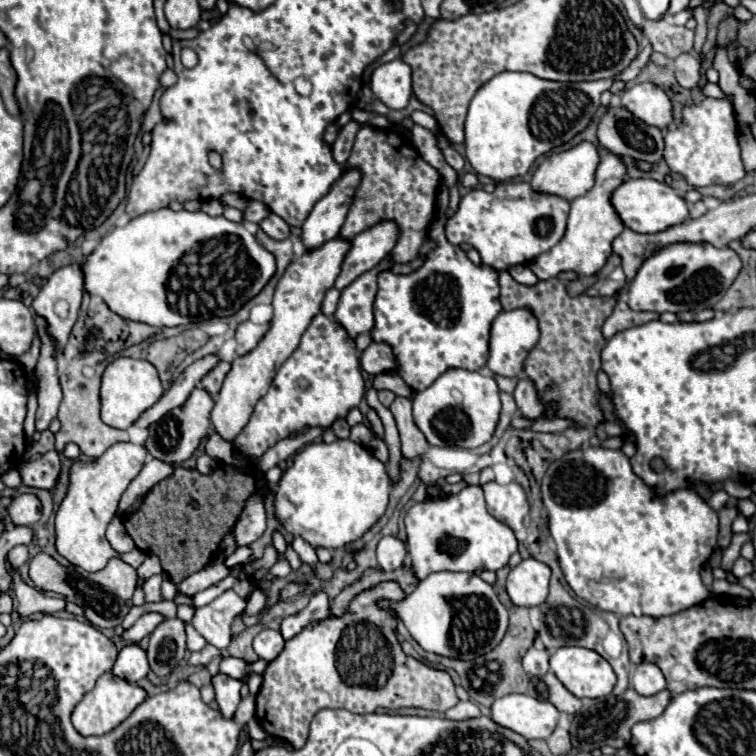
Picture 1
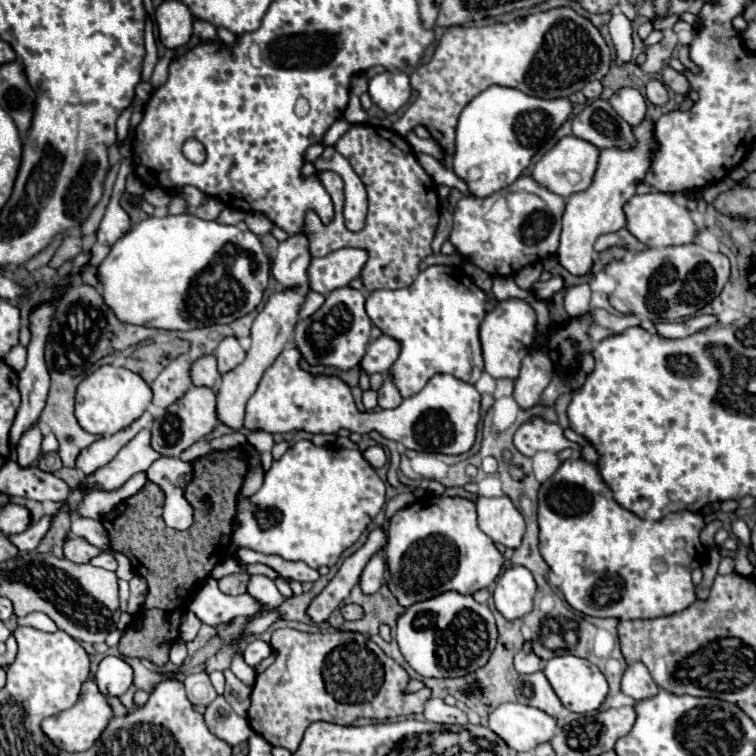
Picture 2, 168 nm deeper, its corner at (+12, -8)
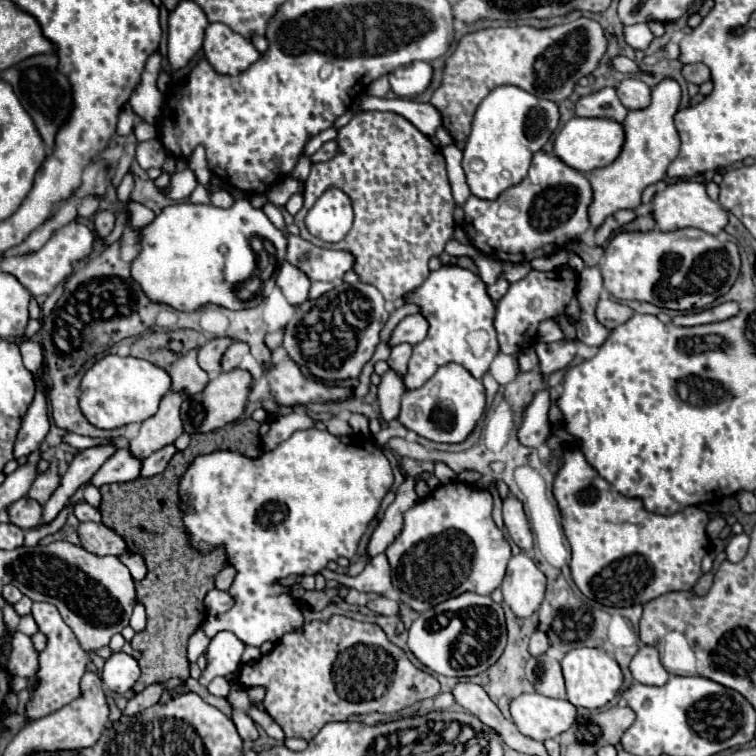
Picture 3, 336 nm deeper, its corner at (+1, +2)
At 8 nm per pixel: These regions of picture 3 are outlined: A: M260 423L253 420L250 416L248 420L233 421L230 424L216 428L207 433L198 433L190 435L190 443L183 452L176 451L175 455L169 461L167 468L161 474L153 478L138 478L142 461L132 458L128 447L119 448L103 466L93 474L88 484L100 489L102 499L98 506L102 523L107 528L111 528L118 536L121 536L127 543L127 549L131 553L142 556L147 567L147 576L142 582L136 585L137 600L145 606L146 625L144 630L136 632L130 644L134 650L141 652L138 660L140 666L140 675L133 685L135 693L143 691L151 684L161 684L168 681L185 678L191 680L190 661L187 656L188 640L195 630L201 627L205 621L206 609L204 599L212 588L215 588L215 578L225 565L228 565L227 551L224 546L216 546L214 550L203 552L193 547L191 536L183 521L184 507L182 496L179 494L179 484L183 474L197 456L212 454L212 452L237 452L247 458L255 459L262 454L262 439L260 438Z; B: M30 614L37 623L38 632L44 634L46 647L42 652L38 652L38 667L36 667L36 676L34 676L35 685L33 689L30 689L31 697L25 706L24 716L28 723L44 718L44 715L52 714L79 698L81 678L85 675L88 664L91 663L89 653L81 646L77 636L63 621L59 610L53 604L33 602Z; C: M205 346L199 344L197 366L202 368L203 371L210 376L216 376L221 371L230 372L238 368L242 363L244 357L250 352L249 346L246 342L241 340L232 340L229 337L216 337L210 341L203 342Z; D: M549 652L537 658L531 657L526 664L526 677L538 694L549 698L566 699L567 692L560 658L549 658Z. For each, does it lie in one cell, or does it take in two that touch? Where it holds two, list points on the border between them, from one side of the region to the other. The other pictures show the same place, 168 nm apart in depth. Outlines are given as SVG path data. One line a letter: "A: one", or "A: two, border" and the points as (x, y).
A: two, border (138, 478), (130, 481), (107, 483), (100, 489)
B: one
C: two, border (233, 340), (222, 354), (220, 360), (222, 370)
D: one

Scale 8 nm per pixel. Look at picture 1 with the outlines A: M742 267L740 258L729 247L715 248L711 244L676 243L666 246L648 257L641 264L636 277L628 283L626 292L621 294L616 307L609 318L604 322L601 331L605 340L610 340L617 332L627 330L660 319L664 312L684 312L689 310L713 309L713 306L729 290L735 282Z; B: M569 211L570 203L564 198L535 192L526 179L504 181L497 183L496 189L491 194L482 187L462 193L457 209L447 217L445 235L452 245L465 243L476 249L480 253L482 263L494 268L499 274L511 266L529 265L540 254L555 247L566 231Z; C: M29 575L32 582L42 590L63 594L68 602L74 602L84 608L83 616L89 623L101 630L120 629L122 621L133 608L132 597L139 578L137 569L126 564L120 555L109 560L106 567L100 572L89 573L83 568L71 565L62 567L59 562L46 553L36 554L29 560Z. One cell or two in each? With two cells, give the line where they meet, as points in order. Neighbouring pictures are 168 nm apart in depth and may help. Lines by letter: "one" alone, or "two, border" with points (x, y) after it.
A: two, border (620, 297), (633, 309), (653, 310), (660, 314)
B: one
C: one

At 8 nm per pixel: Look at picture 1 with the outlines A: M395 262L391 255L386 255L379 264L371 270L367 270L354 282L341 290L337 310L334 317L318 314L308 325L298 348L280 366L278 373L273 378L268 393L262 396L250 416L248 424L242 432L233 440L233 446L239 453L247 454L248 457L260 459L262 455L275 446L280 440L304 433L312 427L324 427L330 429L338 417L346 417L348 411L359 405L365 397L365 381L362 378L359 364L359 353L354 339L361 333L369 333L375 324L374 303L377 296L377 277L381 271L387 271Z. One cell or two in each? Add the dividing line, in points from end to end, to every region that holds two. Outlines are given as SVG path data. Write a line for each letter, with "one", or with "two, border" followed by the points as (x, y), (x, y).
A: two, border (333, 317), (343, 328), (353, 339)

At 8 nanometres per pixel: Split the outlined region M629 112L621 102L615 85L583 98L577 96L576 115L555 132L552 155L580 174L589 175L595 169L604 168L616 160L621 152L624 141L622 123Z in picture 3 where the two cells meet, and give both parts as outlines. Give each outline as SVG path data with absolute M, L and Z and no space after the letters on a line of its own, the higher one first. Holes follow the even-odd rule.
M615 85L603 88L595 94L587 94L583 98L577 96L575 104L575 113L581 118L601 118L618 124L623 123L629 112L621 102Z
M575 115L555 132L552 155L580 174L589 175L617 159L624 141L623 125L601 118L581 118Z

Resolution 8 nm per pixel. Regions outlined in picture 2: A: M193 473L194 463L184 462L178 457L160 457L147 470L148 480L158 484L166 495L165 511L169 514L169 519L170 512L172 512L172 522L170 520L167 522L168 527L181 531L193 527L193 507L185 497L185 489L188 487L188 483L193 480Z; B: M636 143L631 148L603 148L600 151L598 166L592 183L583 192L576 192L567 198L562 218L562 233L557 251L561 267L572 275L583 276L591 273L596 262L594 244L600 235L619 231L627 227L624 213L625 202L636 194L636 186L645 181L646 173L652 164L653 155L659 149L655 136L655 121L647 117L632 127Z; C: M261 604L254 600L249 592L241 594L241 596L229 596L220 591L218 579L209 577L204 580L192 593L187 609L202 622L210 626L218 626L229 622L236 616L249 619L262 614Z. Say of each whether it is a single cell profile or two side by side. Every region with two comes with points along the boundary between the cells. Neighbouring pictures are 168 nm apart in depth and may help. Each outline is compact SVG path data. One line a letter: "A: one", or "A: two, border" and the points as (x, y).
A: one
B: one
C: one

